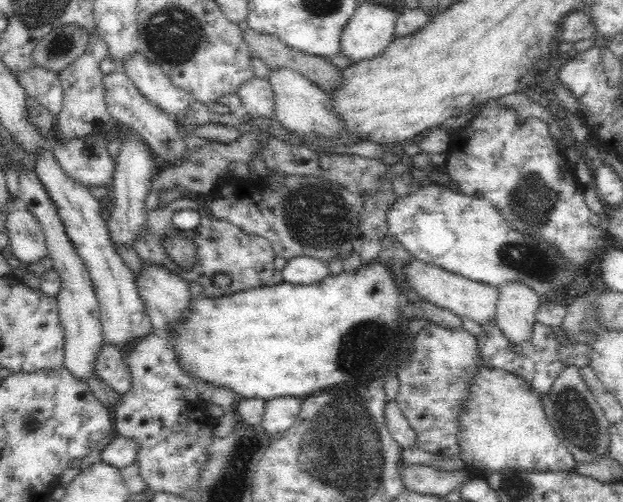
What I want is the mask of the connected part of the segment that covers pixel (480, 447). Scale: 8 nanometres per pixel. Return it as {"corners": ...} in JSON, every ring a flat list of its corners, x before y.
{"corners":[[481,366,474,375,473,383,460,413,460,432,458,433,461,457,469,467,494,472,506,469,525,471,569,471,577,463,569,450,561,443,551,422,544,412,542,399,532,390,523,378,507,371]]}

